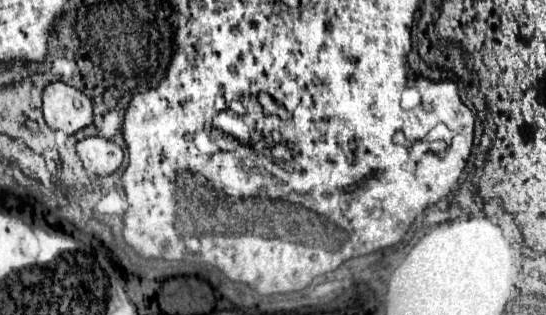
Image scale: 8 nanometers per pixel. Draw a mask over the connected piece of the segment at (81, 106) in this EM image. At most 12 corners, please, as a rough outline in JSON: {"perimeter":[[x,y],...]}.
{"perimeter":[[67,83],[43,91],[51,129],[75,135],[93,123],[93,103]]}

